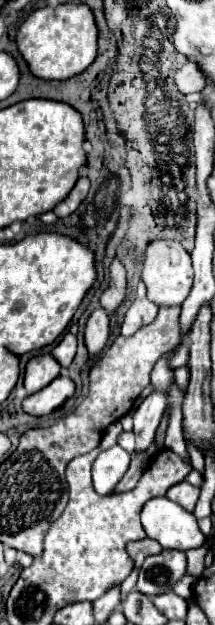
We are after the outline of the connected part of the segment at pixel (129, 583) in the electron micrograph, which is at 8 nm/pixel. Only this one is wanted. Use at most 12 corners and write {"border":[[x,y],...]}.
{"border":[[138,567],[124,579],[120,585],[122,601],[128,597],[128,593],[136,587],[138,581]]}

